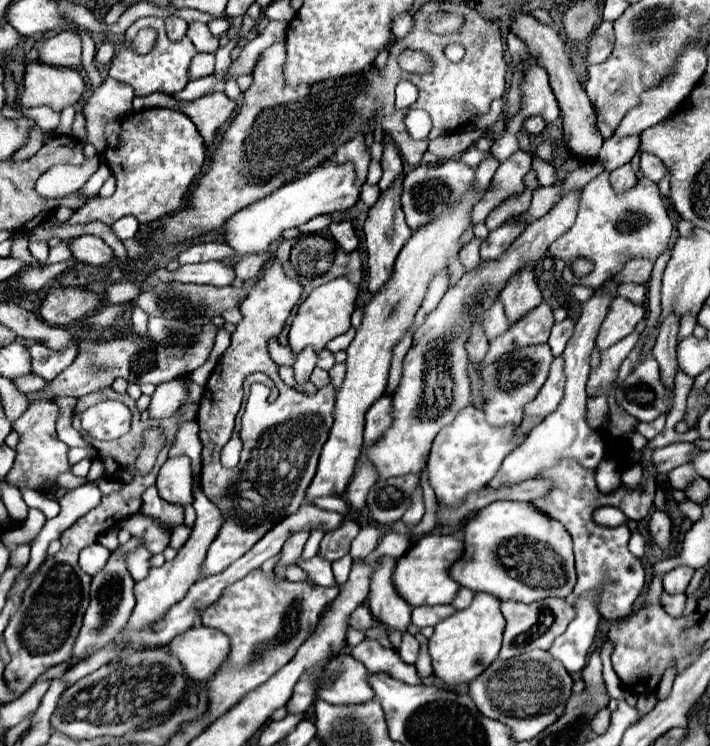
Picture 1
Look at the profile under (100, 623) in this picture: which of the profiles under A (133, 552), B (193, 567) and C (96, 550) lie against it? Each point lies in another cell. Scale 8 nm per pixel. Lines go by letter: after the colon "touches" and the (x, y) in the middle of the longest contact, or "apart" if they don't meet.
A: touches (126, 564)
B: touches (134, 604)
C: touches (103, 565)

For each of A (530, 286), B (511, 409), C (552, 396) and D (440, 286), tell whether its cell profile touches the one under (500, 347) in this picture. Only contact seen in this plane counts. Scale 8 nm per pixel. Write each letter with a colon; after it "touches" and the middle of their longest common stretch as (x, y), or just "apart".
A: touches (527, 313)
B: touches (514, 350)
C: apart
D: apart

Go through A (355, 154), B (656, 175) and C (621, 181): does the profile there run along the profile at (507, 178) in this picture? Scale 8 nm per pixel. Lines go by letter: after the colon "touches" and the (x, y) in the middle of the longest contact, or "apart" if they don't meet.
A: apart
B: apart
C: apart

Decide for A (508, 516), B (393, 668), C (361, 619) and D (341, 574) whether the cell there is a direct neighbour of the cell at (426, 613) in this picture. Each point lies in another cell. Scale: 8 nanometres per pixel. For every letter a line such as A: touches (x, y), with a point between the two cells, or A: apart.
A: apart
B: apart
C: apart
D: apart

